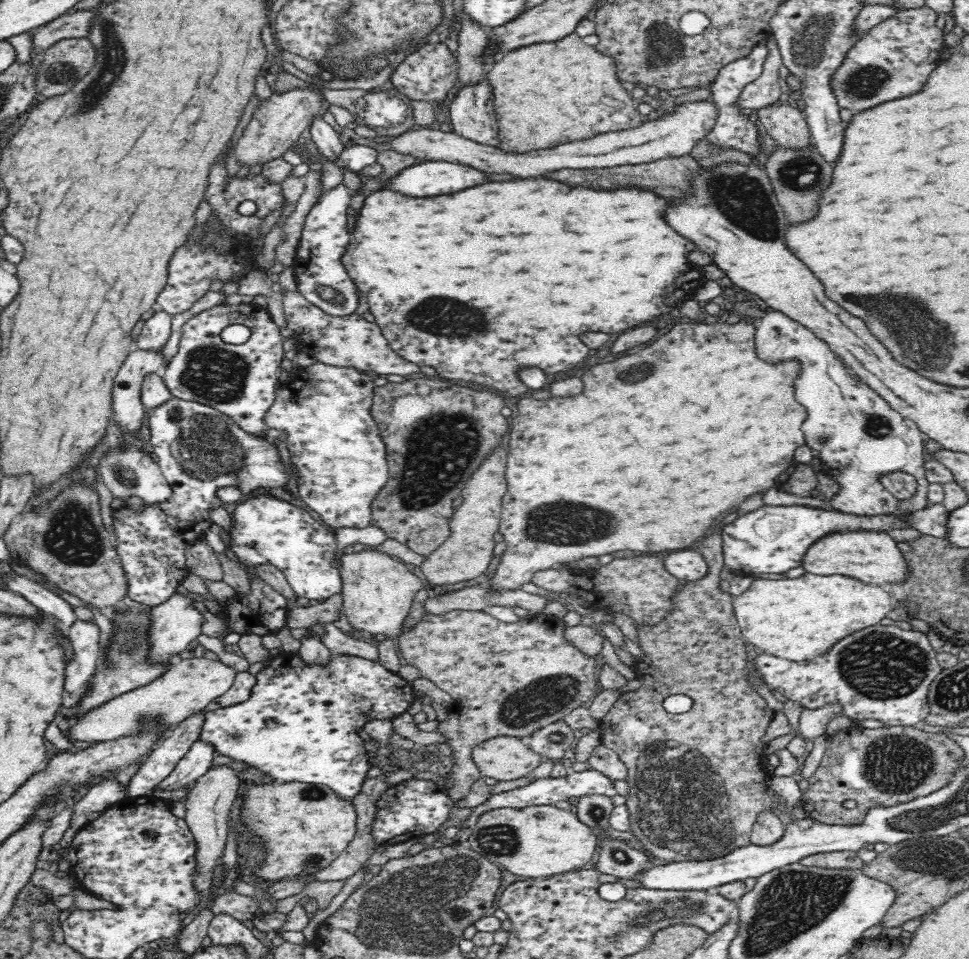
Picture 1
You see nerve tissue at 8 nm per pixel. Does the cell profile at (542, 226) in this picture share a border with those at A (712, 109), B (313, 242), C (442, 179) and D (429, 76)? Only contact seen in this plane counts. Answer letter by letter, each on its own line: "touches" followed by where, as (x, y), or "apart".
A: touches (528, 178)
B: touches (343, 264)
C: touches (435, 195)
D: apart

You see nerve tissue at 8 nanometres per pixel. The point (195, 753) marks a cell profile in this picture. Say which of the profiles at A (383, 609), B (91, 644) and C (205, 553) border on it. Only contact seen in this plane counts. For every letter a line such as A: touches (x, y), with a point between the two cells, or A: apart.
A: apart
B: apart
C: apart

